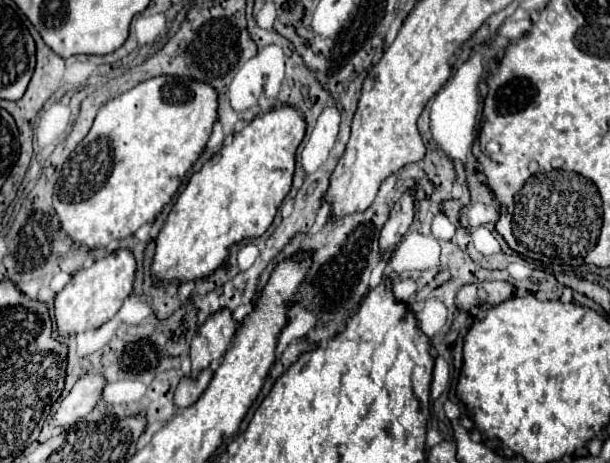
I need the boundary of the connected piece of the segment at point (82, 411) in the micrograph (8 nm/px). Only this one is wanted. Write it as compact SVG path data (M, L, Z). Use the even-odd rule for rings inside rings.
M89 371L87 375L83 375L75 383L71 393L61 401L61 407L59 407L57 415L53 417L53 423L55 425L73 425L73 423L81 421L83 417L87 417L93 411L93 407L97 405L97 401L101 399L105 383L107 381L101 373Z

